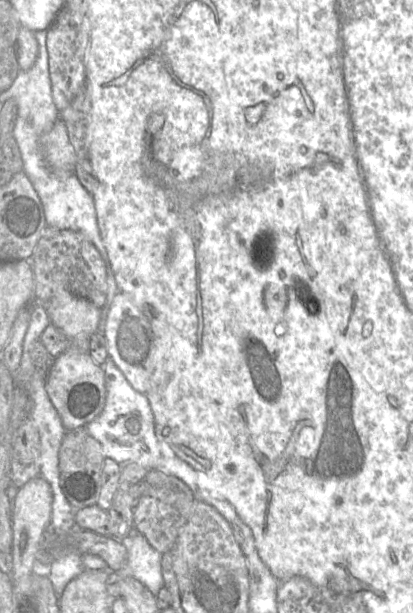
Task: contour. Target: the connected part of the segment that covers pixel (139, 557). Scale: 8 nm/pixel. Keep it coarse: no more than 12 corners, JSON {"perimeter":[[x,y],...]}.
{"perimeter":[[132,529],[124,540],[127,565],[132,576],[153,595],[164,586],[162,554]]}

